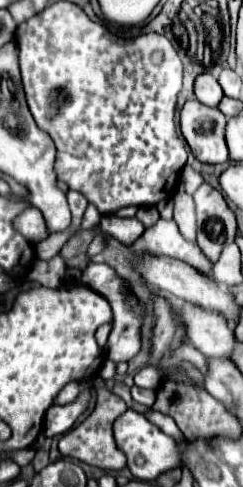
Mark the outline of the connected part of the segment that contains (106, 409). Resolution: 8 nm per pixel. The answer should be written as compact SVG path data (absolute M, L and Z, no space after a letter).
M100 376L94 378L94 390L96 390L96 408L82 424L78 424L76 428L72 428L70 432L66 432L60 438L58 450L62 452L62 456L76 458L80 462L86 462L90 466L98 466L102 470L122 470L122 468L126 468L126 456L118 450L118 446L114 442L112 422L126 410L126 404L120 396L116 396L114 392L110 392L106 388L106 382Z

